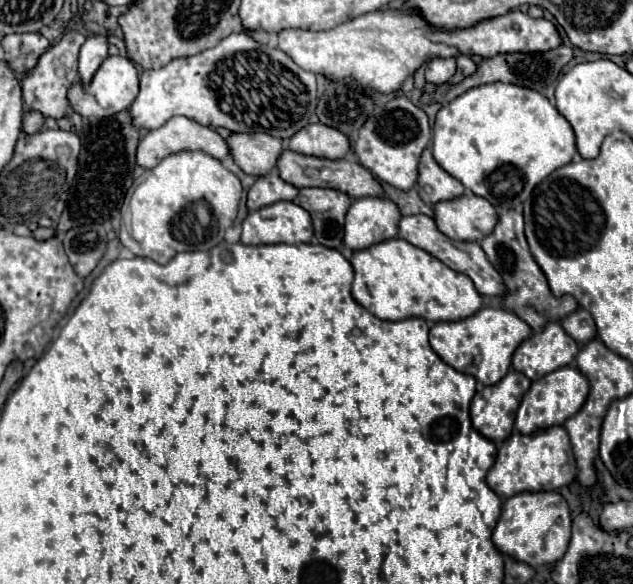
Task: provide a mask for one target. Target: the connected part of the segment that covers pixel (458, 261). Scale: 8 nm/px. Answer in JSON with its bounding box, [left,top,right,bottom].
[399,214,505,296]

